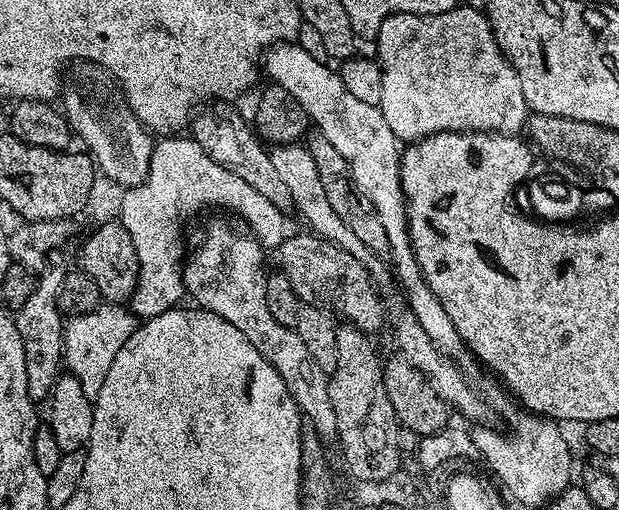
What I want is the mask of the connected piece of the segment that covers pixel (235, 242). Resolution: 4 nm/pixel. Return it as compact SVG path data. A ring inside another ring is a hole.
M218 213L215 219L206 223L202 231L202 244L194 252L185 256L182 265L182 284L186 286L186 295L201 310L211 311L224 321L236 325L258 352L280 373L284 385L288 385L288 393L292 393L292 401L296 401L298 410L302 412L305 422L316 429L323 437L337 436L336 413L332 413L332 400L328 397L329 378L312 361L304 341L292 327L280 325L276 317L268 310L268 301L264 301L267 268L262 268L264 248L258 238L250 231L250 226L243 219L230 213Z

